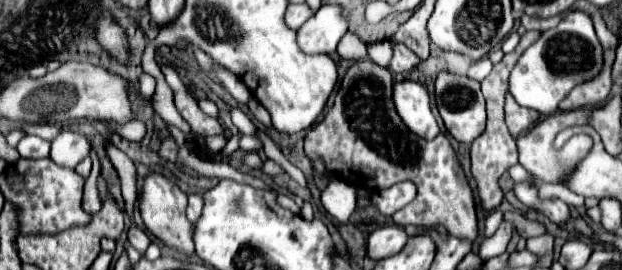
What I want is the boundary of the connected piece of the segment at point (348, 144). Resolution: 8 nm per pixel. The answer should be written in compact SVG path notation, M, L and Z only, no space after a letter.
M371 60L355 62L341 82L333 108L305 136L307 158L311 162L321 158L335 176L367 192L411 180L417 186L419 210L429 210L429 226L443 224L451 236L473 242L479 232L475 198L465 172L461 176L461 164L451 142L443 134L427 142L409 132L395 112L391 90L393 80L387 68Z

